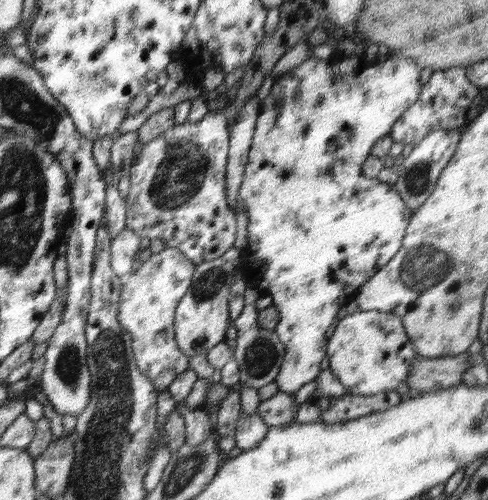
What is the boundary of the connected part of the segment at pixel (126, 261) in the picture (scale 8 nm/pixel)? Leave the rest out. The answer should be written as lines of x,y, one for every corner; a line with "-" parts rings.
128,228
123,229
117,237
115,237
111,244
111,265
114,268
114,272
120,276
130,274
132,271
134,261
137,260
137,256
141,251
142,239
135,234
135,232

